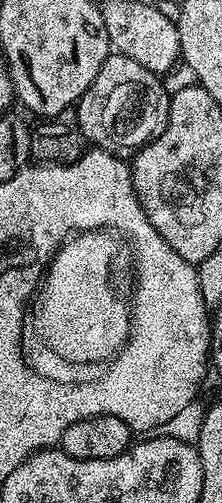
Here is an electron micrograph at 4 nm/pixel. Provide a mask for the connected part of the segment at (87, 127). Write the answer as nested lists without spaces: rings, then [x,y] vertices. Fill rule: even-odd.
[[[116,52],[107,56],[89,90],[79,99],[77,123],[84,141],[107,152],[127,154],[156,140],[167,128],[171,97],[156,73]]]

